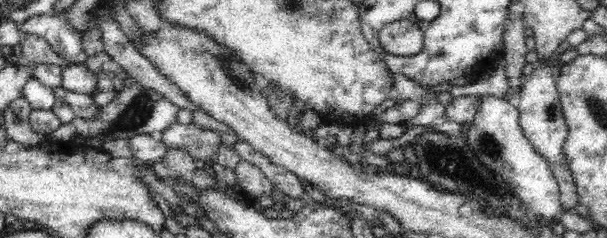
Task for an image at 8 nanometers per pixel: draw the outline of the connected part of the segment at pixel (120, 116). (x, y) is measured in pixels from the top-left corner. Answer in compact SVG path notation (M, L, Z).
M131 86L118 91L117 98L107 105L101 106L100 114L92 120L75 118L69 124L62 125L55 132L46 137L51 141L69 141L75 133L83 138L96 137L100 140L115 140L127 138L135 134L159 135L169 129L177 121L180 108L162 94L141 86Z

